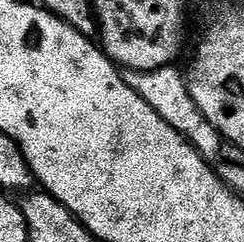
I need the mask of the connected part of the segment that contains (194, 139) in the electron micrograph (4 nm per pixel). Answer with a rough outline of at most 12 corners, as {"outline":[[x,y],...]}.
{"outline":[[172,66],[124,68],[129,87],[208,162],[223,135],[201,114]]}

